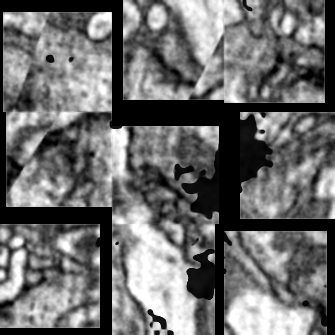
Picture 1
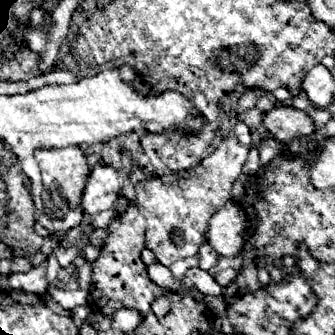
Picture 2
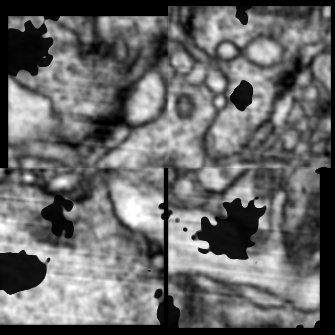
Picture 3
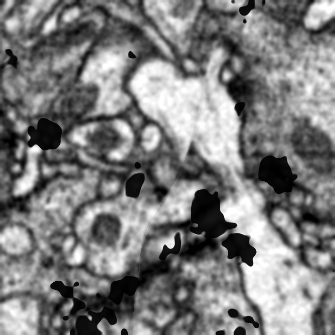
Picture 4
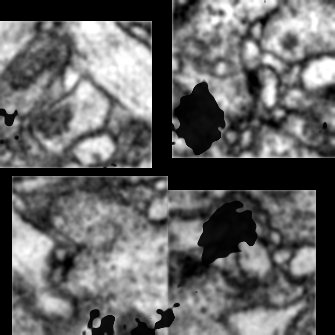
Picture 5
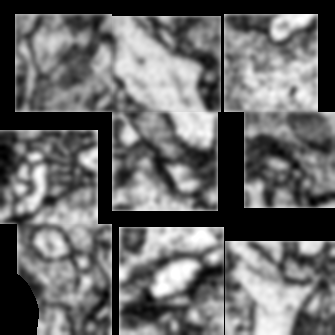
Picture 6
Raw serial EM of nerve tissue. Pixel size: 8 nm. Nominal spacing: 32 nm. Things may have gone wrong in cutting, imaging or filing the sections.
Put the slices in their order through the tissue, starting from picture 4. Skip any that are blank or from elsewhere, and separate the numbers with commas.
4, 1, 6, 3, 2, 5

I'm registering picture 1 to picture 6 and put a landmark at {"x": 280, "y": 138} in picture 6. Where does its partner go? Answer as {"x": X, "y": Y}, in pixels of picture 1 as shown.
{"x": 165, "y": 168}

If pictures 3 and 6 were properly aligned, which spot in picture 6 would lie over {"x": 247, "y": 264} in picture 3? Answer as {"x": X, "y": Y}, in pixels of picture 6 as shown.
{"x": 118, "y": 28}

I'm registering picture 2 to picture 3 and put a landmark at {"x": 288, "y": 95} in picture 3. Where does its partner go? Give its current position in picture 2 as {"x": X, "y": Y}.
{"x": 86, "y": 291}

